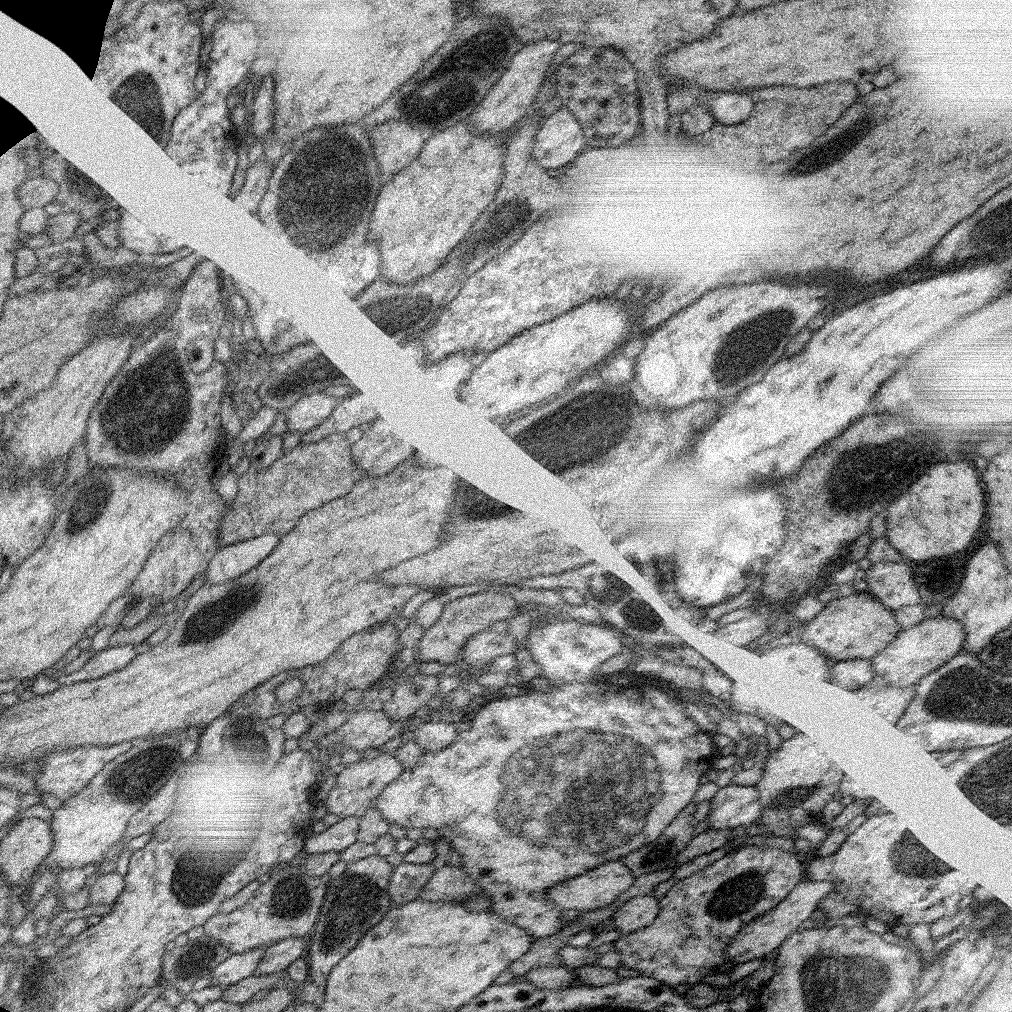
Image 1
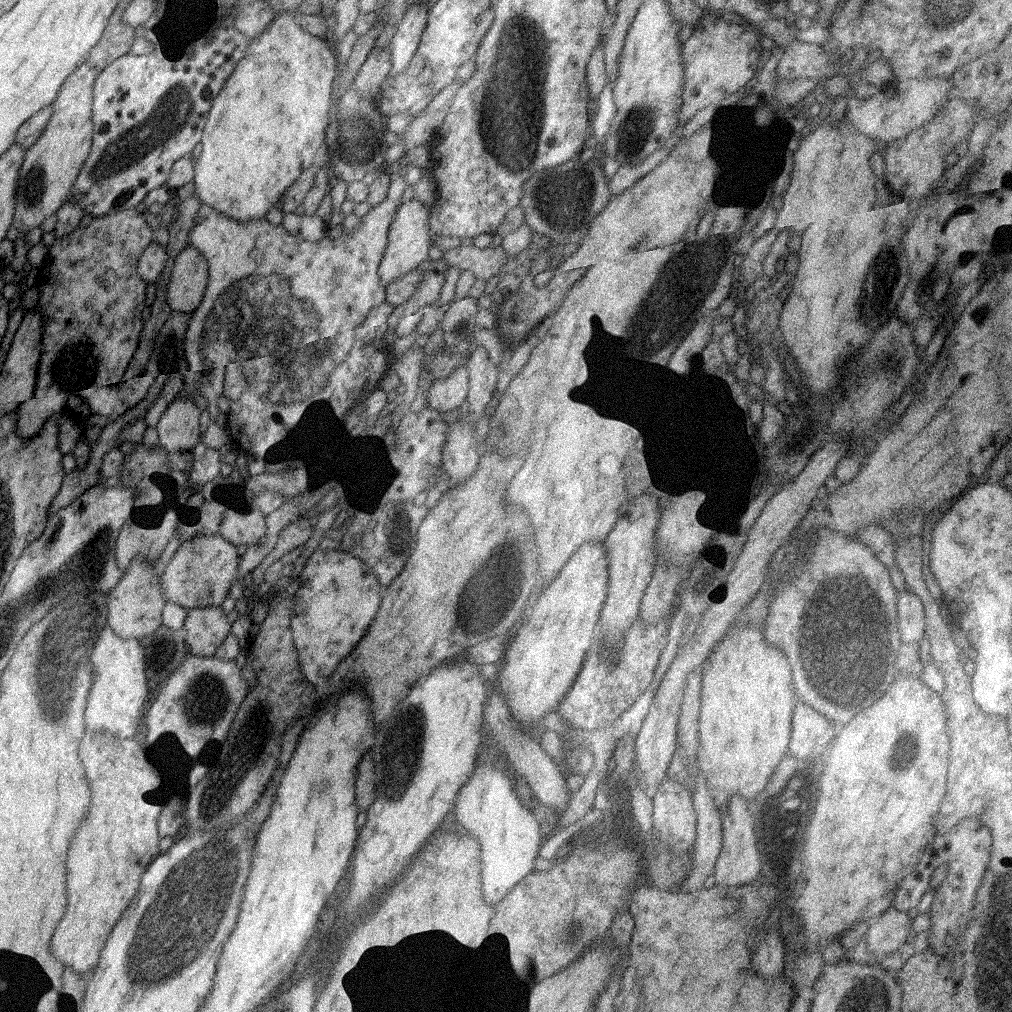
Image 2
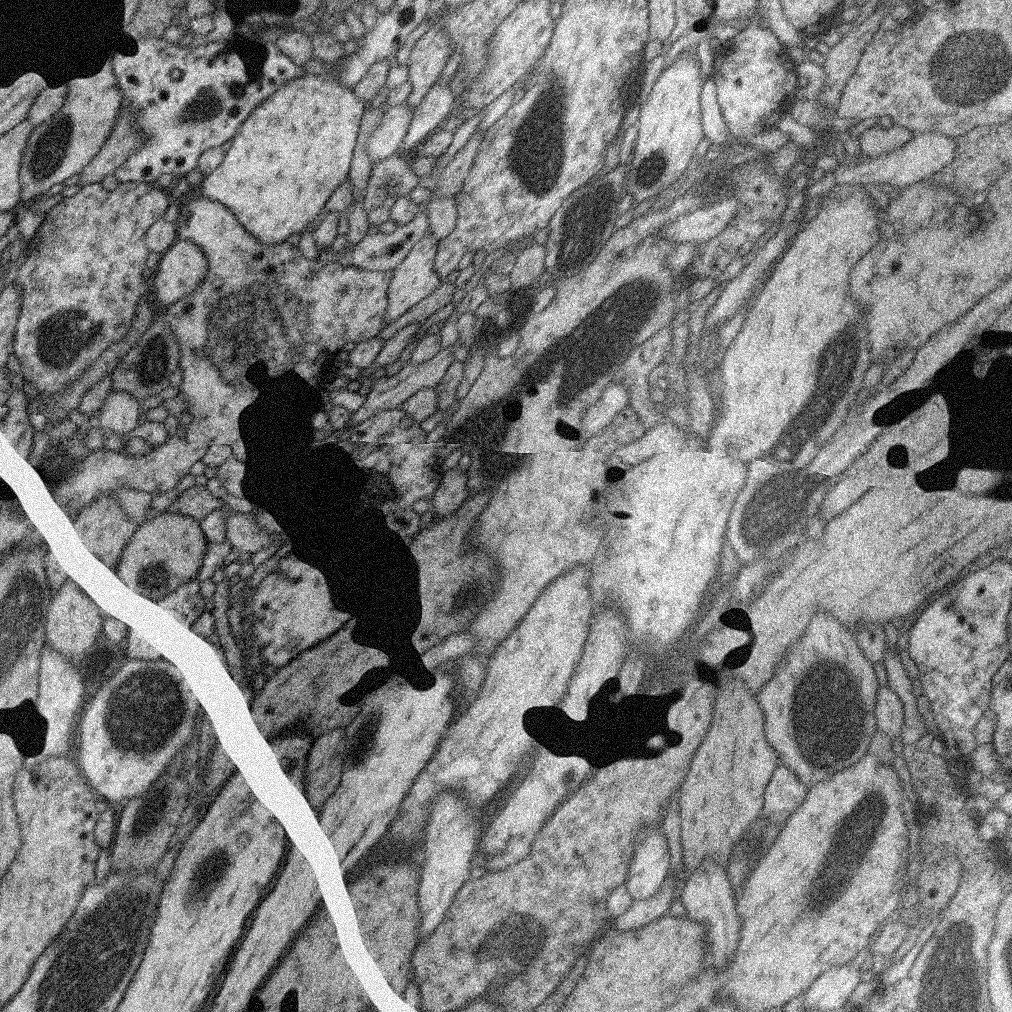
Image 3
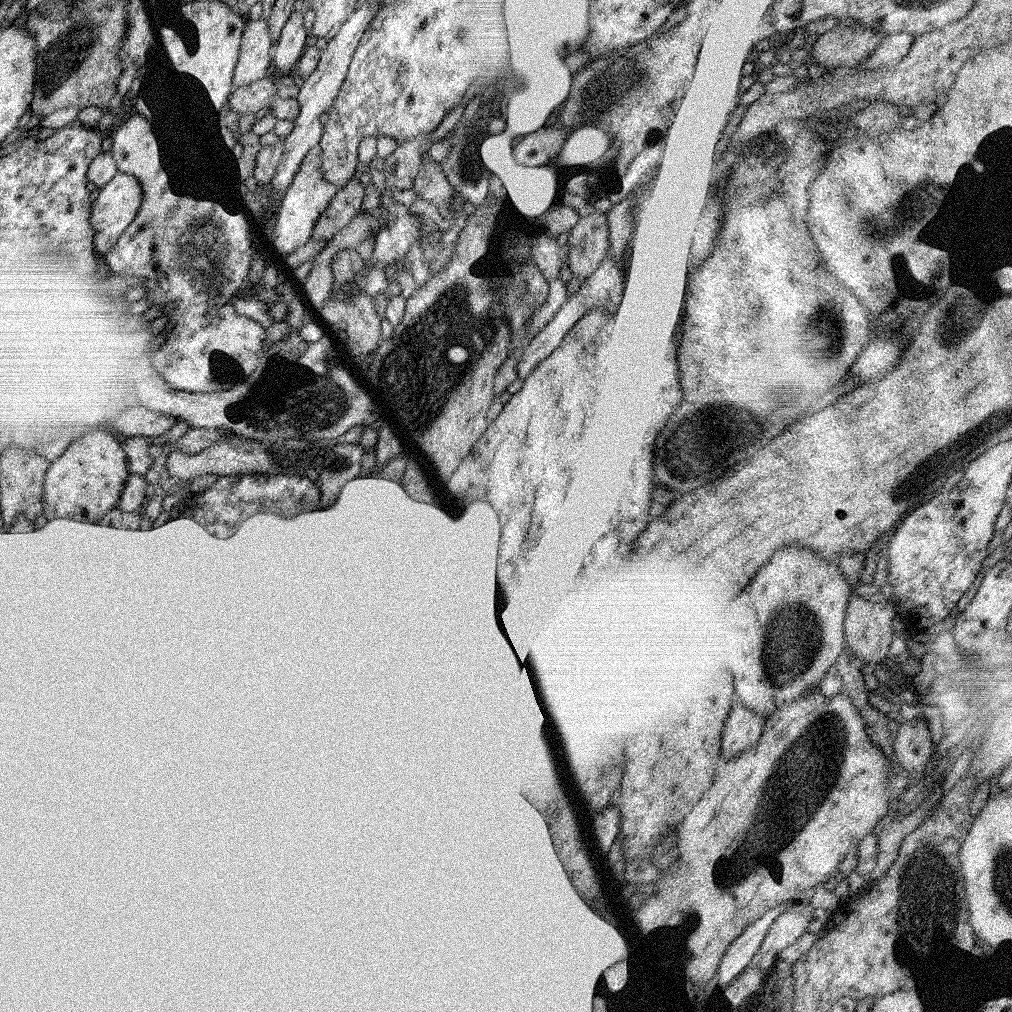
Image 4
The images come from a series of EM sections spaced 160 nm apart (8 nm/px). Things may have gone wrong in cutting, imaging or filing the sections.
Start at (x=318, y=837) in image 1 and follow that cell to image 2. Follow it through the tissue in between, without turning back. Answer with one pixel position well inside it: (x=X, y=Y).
(x=340, y=278)

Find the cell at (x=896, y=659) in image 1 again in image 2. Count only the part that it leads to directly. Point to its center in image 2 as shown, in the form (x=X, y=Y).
(x=135, y=610)

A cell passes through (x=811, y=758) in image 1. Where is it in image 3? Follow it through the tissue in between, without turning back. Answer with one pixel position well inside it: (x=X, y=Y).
(x=101, y=532)

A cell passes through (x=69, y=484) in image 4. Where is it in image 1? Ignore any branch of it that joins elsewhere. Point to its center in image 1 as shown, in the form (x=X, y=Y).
(x=854, y=626)

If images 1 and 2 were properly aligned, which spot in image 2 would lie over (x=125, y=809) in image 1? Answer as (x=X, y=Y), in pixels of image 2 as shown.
(x=640, y=57)

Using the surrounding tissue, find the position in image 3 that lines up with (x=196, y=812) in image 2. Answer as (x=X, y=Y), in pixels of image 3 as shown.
(x=133, y=821)

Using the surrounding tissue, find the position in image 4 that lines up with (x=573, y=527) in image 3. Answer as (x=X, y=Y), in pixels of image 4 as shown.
(x=467, y=461)

